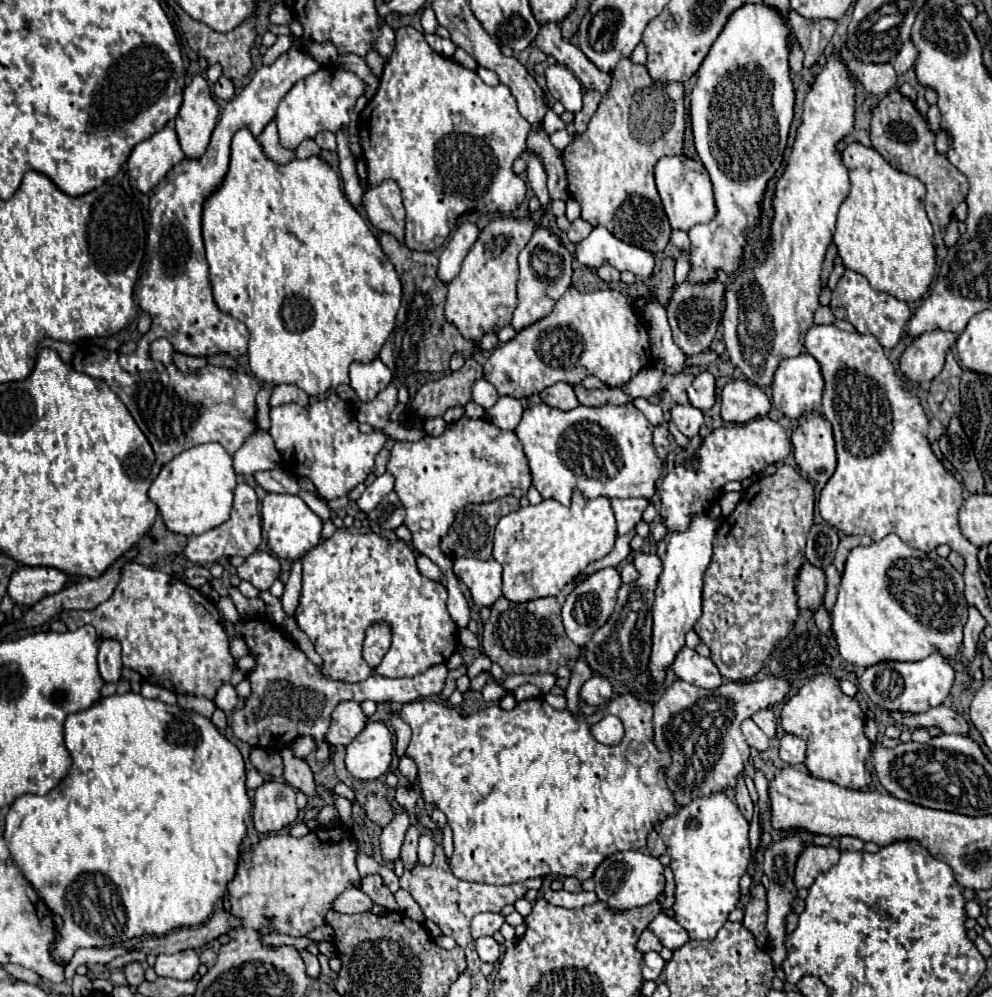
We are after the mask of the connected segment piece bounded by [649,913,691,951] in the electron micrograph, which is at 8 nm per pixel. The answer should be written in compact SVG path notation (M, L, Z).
M659 913L651 923L649 923L649 929L661 939L663 947L675 951L679 947L683 947L685 943L689 943L689 933L669 915L665 913Z

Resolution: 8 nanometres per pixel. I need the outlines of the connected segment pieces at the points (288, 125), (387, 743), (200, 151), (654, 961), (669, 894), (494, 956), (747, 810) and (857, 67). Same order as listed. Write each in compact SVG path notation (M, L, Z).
M319 69L317 73L301 79L291 87L291 91L283 97L283 101L277 107L275 121L279 129L279 139L285 149L297 149L301 141L315 139L321 131L337 133L339 129L345 129L349 135L349 147L353 155L361 157L363 149L359 145L357 135L357 113L353 111L357 97L364 95L365 83L351 71L343 69Z
M367 721L367 727L347 745L345 765L357 779L383 777L395 757L395 735L383 721Z
M195 77L191 85L185 87L185 97L175 119L179 145L187 159L199 159L205 155L217 119L219 105L211 97L207 79Z
M649 951L649 953L645 953L643 961L645 961L643 979L653 979L655 981L661 975L661 971L663 971L663 965L665 965L663 957L659 953L655 953L655 951Z
M667 867L665 869L665 879L667 879L667 883L665 883L665 903L663 903L663 909L669 909L671 907L671 903L673 903L673 875L671 875L671 869Z
M479 937L475 941L475 949L477 949L481 961L487 961L487 963L495 963L501 955L501 951L499 951L501 947L493 937Z
M739 775L739 779L737 779L737 805L739 805L739 811L743 813L743 817L751 823L751 819L753 819L753 813L755 813L755 809L753 809L753 801L751 801L751 797L749 797L749 791L747 791L747 787L745 787L745 781L743 781L743 777Z
M851 59L847 63L849 71L853 71L857 75L857 79L861 81L861 85L873 93L873 95L881 95L887 93L889 89L895 87L897 83L897 73L893 69L891 63L883 63L883 65L865 65L861 61Z

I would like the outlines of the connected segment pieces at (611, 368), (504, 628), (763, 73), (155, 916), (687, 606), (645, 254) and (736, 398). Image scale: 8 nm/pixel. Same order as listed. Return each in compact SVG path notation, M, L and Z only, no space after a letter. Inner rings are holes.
M569 287L547 317L521 329L513 341L495 347L489 359L483 359L483 369L485 379L495 385L499 395L523 399L559 381L577 385L589 375L619 389L651 361L647 329L627 295L613 289L581 293Z
M569 583L559 595L543 597L527 603L511 603L499 597L491 607L491 617L483 625L481 647L483 653L499 663L507 675L513 673L555 673L557 667L579 657L581 649L567 639L561 623L561 605L573 591L575 583Z
M747 3L741 5L739 9L735 9L729 15L727 25L723 27L723 31L719 33L717 41L713 43L711 51L707 53L707 57L703 59L699 71L697 71L697 83L691 91L691 121L693 121L693 135L695 135L695 147L697 147L697 155L701 159L701 163L705 165L711 181L713 181L713 191L717 197L717 215L713 217L713 221L705 223L705 225L695 225L689 231L689 239L691 239L691 263L693 263L693 271L689 273L689 281L699 283L699 281L711 281L715 279L715 271L721 267L725 269L725 273L733 273L737 271L739 263L741 263L741 253L743 253L743 245L745 245L745 233L749 231L749 227L753 227L759 219L759 201L763 197L763 191L767 187L767 181L775 175L775 171L779 169L781 161L783 161L783 151L787 145L787 135L789 135L789 127L791 127L791 119L793 119L793 103L795 103L795 93L793 93L793 83L789 79L789 53L791 53L791 29L787 25L785 15L765 3Z
M133 691L123 693L123 695L105 697L105 699L97 701L95 705L91 705L89 709L69 715L65 721L65 745L73 759L69 775L63 779L63 783L59 787L49 791L45 797L39 797L39 795L17 797L5 817L3 834L9 843L7 847L11 851L11 857L17 863L17 867L23 871L25 879L35 887L37 895L41 899L45 899L47 907L63 917L65 925L61 929L57 929L59 939L55 941L55 947L53 947L55 961L69 963L69 955L79 947L109 947L113 943L125 943L129 939L141 937L145 933L147 935L165 935L179 927L201 925L213 913L217 899L223 897L227 883L235 875L239 847L245 837L245 817L251 815L251 799L245 789L245 763L243 763L239 749L217 731L217 727L211 723L211 719L207 719L199 713L193 713L193 711L185 711L177 705L167 705L159 699L147 699ZM79 879L83 879L83 883L87 883L89 887L99 889L99 899L111 897L111 913L115 915L115 925L111 927L111 931L113 931L111 937L91 935L73 921L73 915L65 903L67 903L67 889L71 889L71 885L73 885L73 889L75 887L83 889L83 885L77 885Z
M695 513L685 531L671 531L657 543L657 557L663 563L663 571L657 579L653 601L653 649L649 671L655 683L663 683L665 669L673 663L677 651L685 645L687 631L693 629L701 615L703 603L703 577L711 563L711 541L715 537L717 521L711 521L703 513Z
M595 227L583 243L577 245L577 261L585 267L597 269L603 263L613 265L617 271L631 271L639 279L653 275L655 257L647 249L623 243L605 227Z
M747 379L727 383L721 393L721 417L727 423L747 423L765 417L769 409L769 397Z

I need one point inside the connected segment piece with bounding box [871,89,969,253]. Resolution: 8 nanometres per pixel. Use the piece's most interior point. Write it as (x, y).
(899, 132)

